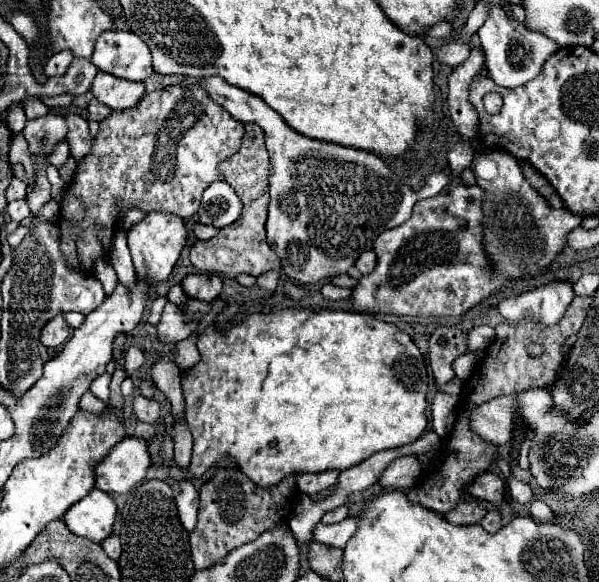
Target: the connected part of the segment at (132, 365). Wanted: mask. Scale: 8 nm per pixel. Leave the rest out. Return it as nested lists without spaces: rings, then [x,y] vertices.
[[[130,346],[125,352],[125,372],[129,376],[139,369],[145,361],[144,353],[136,346]]]

